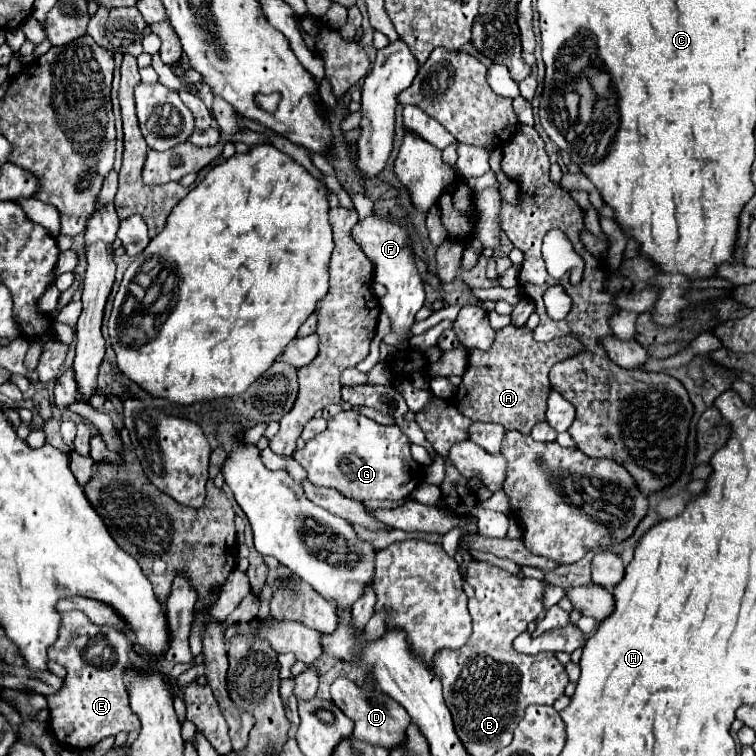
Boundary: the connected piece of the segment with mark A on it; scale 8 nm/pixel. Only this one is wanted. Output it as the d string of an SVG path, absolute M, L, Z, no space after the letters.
M509 325L497 331L495 343L489 351L469 351L469 367L457 389L455 405L471 421L499 423L505 429L517 429L519 433L529 435L537 423L545 421L551 367L573 357L577 351L583 351L583 345L573 335L559 337L549 343L537 343L531 329Z

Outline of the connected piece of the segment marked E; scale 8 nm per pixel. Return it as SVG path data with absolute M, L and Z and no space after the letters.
M67 611L67 613L61 613L61 617L63 617L63 623L59 627L59 639L47 649L49 659L57 661L59 665L63 665L67 669L63 687L57 693L47 695L49 713L51 713L49 727L55 735L57 743L63 747L67 745L67 747L75 747L75 749L89 749L105 737L115 737L121 731L125 731L125 733L135 731L137 715L129 707L129 691L123 683L123 671L125 669L147 669L147 659L141 657L133 649L131 637L113 625L95 625L87 619L87 615L83 615L79 611Z

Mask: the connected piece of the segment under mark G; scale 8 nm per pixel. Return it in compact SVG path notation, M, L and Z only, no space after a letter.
M351 409L331 417L323 433L295 451L295 459L307 471L307 479L313 485L333 487L349 499L403 499L409 497L425 477L423 467L411 457L409 445L409 437L401 433L397 425L379 425L357 409Z

